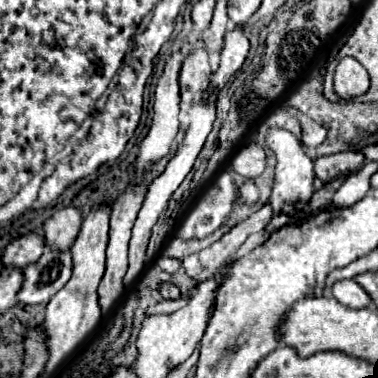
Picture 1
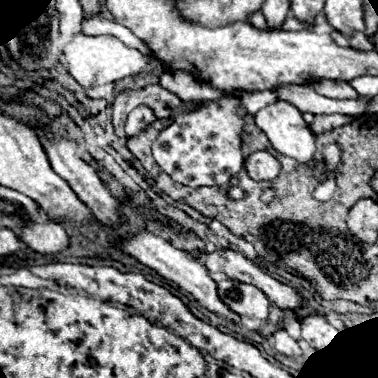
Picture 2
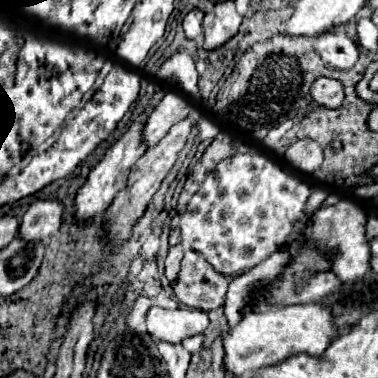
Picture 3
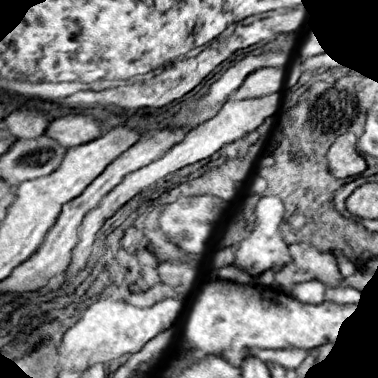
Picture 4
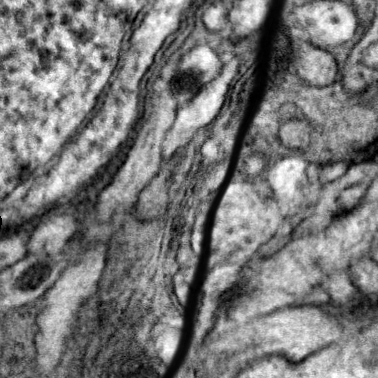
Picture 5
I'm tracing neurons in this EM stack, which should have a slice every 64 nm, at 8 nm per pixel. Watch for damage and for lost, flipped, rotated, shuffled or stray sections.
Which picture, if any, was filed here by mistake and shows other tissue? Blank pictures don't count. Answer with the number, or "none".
none

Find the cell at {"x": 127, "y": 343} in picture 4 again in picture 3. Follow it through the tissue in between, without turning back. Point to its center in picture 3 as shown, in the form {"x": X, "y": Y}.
{"x": 174, "y": 326}

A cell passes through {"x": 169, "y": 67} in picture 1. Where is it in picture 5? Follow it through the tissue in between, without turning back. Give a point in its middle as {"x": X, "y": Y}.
{"x": 146, "y": 159}

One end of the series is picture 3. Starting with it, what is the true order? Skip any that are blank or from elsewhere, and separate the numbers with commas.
3, 5, 2, 1, 4

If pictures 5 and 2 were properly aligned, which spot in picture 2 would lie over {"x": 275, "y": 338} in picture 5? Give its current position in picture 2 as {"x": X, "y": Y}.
{"x": 197, "y": 2}

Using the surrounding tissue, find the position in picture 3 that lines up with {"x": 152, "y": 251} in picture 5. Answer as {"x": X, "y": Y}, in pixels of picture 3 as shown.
{"x": 141, "y": 232}

